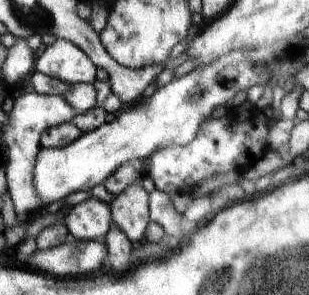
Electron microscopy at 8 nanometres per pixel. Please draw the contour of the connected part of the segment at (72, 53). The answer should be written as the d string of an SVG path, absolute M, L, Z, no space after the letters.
M57 39L46 46L41 57L34 59L33 71L74 85L96 81L96 64L76 44Z

